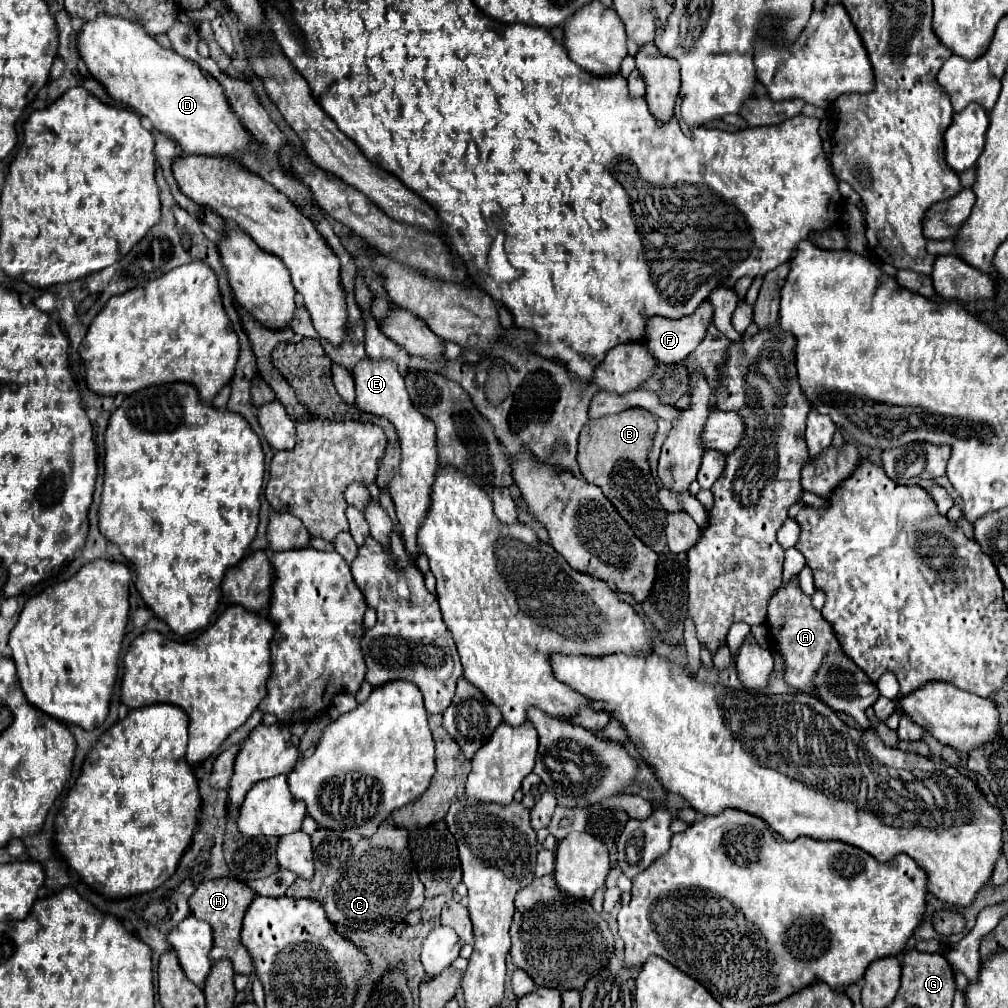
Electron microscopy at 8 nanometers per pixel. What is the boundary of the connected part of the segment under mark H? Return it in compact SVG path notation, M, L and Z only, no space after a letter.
M216 878L216 880L202 882L196 888L196 892L190 896L192 914L198 920L206 920L214 930L214 948L210 952L210 958L212 960L220 960L220 958L232 960L236 974L250 974L252 972L252 958L240 942L242 918L244 918L248 906L252 904L252 898L256 898L256 892L250 886L246 886L234 878Z

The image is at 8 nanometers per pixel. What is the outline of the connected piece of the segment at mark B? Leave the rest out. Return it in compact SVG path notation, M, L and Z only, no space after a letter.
M628 408L614 416L588 420L578 440L578 464L584 480L602 488L606 498L612 500L616 510L632 526L634 534L654 552L662 552L666 548L666 510L656 498L658 486L648 466L648 448L654 432L654 414L644 408Z

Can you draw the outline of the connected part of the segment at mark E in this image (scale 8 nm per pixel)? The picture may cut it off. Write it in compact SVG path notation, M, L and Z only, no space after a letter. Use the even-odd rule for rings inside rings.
M364 360L360 366L356 366L354 382L356 382L356 406L360 410L366 410L370 414L382 416L388 422L394 424L400 446L402 446L402 464L396 476L390 482L390 496L396 506L396 516L400 522L400 534L406 546L406 552L412 558L412 564L416 564L418 556L422 554L420 544L416 542L416 534L424 522L424 512L428 512L430 506L430 494L432 494L432 482L436 480L438 470L438 454L436 454L436 426L430 418L420 414L414 404L410 402L410 396L406 392L404 380L398 374L398 368L392 362L372 362Z

